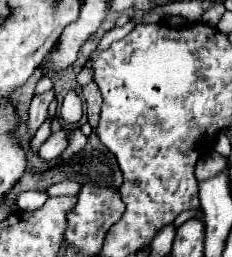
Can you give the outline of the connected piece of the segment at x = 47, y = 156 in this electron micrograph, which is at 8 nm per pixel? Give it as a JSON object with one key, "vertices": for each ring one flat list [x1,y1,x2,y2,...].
{"vertices":[[64,126,60,132,52,133,52,136,40,146,38,154,44,158,44,160,54,160,62,154,64,146,66,146,66,137,69,134,69,127]]}

